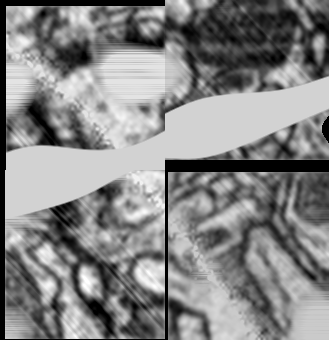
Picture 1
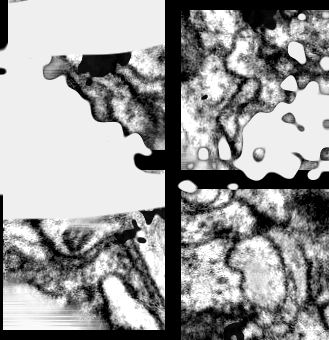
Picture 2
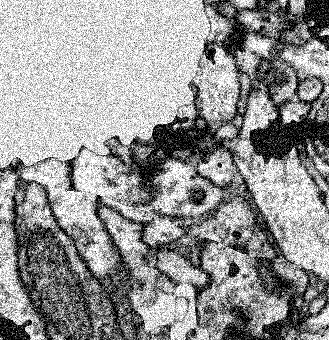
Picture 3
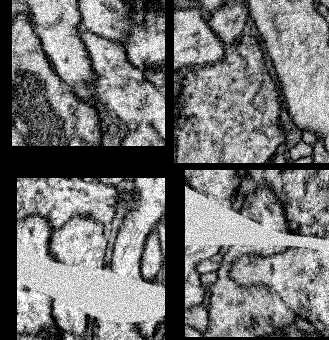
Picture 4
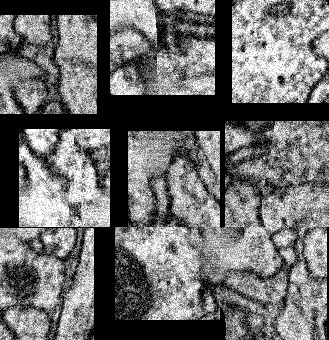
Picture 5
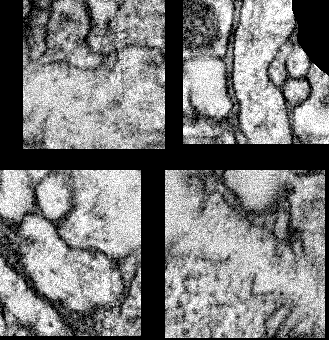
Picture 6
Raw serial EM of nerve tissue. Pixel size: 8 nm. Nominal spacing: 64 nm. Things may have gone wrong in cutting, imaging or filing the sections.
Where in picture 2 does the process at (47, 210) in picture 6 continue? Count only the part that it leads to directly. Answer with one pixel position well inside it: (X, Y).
(158, 54)

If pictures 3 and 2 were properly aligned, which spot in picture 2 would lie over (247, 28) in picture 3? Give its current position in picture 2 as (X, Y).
(291, 216)

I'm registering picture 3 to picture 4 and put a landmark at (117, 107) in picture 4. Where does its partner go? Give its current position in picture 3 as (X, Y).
(129, 294)

